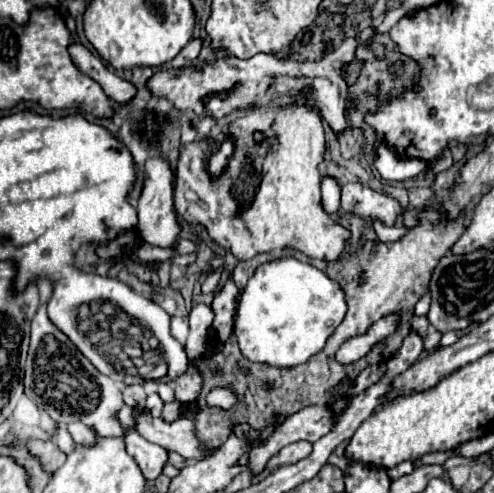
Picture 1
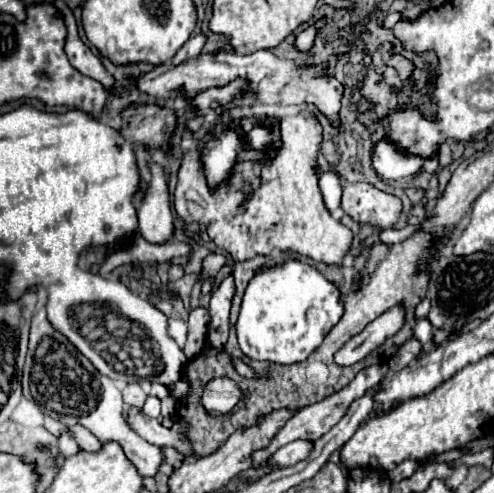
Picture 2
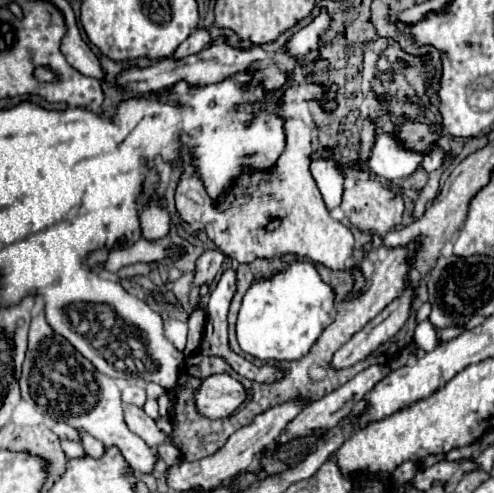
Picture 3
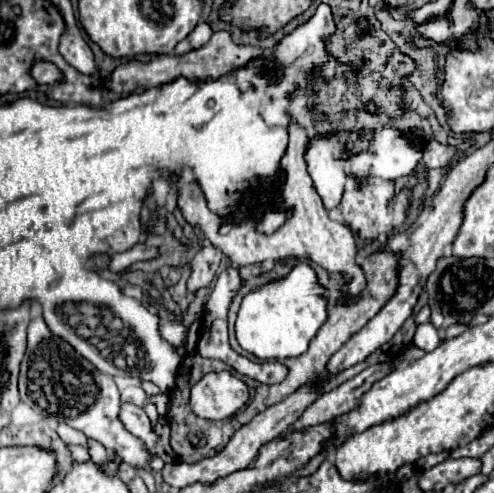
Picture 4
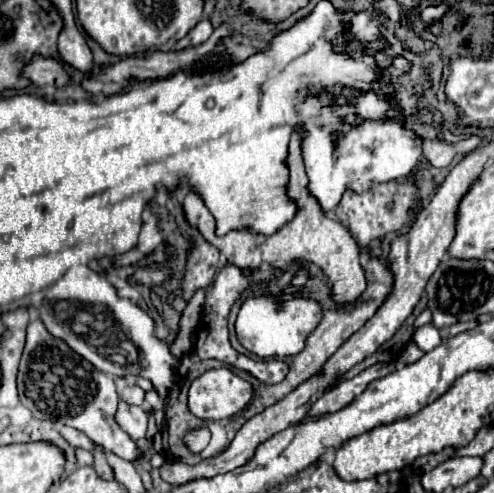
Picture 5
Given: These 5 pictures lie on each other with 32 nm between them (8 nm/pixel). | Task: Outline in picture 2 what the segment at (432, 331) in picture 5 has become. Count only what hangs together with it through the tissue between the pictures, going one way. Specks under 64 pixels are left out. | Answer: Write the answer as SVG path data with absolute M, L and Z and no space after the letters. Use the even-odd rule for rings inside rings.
M418 318L416 324L414 324L414 334L416 334L416 338L422 342L424 352L432 348L432 332L430 332L430 328L432 328L432 324L430 324L426 318L424 318L424 320Z

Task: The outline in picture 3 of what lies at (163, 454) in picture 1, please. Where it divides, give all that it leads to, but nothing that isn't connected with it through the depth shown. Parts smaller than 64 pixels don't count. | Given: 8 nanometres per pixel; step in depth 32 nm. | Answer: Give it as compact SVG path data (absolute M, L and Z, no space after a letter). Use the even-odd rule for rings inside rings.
M44 312L32 318L30 334L28 334L28 352L22 366L20 376L22 398L32 400L54 420L66 422L72 428L82 428L94 438L98 438L104 446L118 446L126 458L126 462L138 474L152 474L156 462L160 460L158 450L148 446L140 436L128 430L124 424L124 404L120 398L120 390L110 376L104 376L92 368L90 360L84 360L76 348L64 336L52 332L50 324L44 320Z

